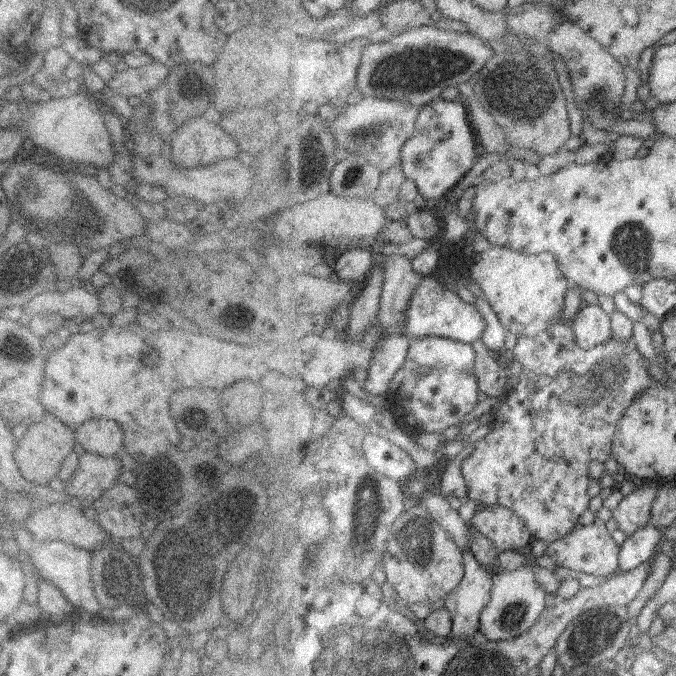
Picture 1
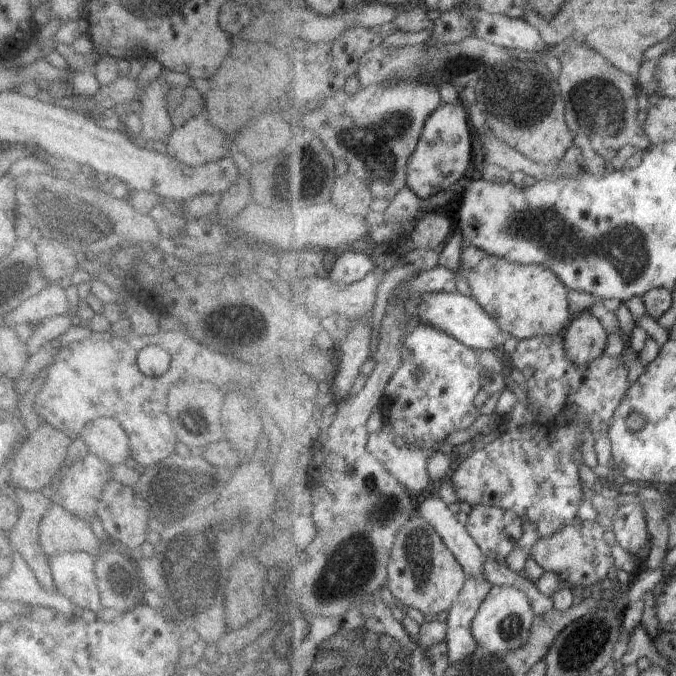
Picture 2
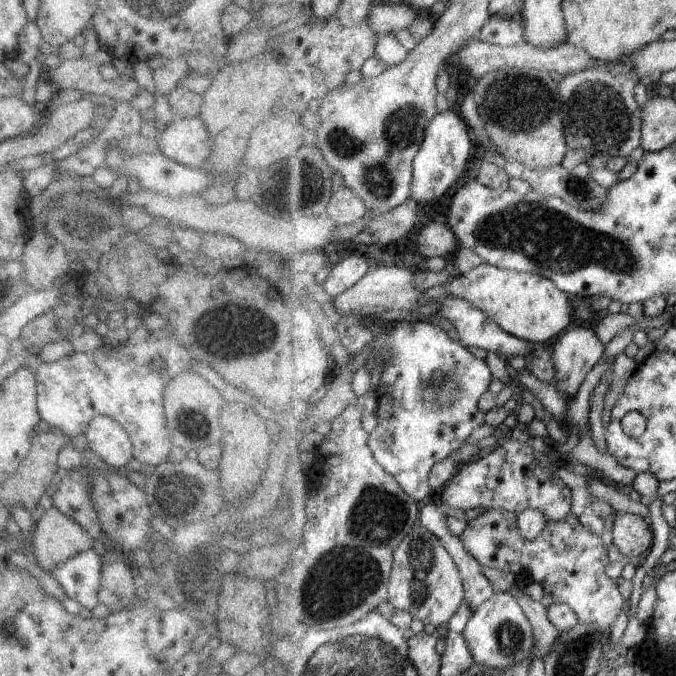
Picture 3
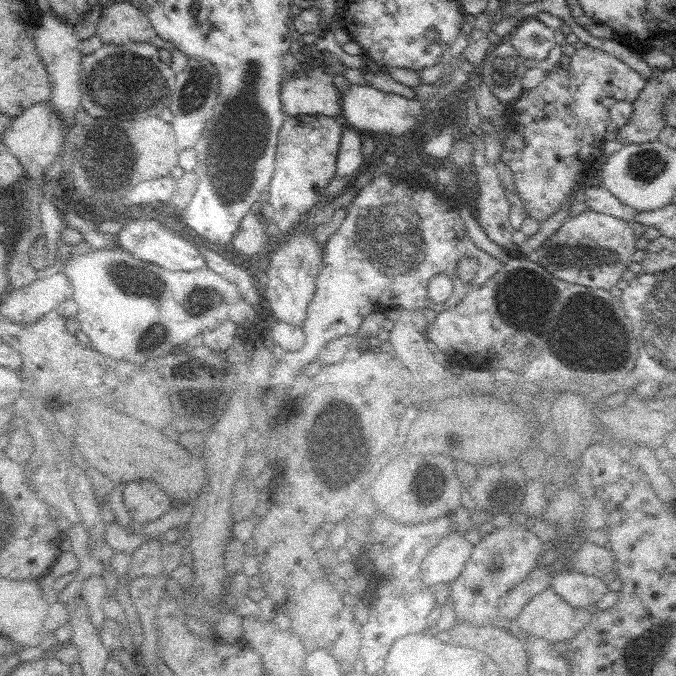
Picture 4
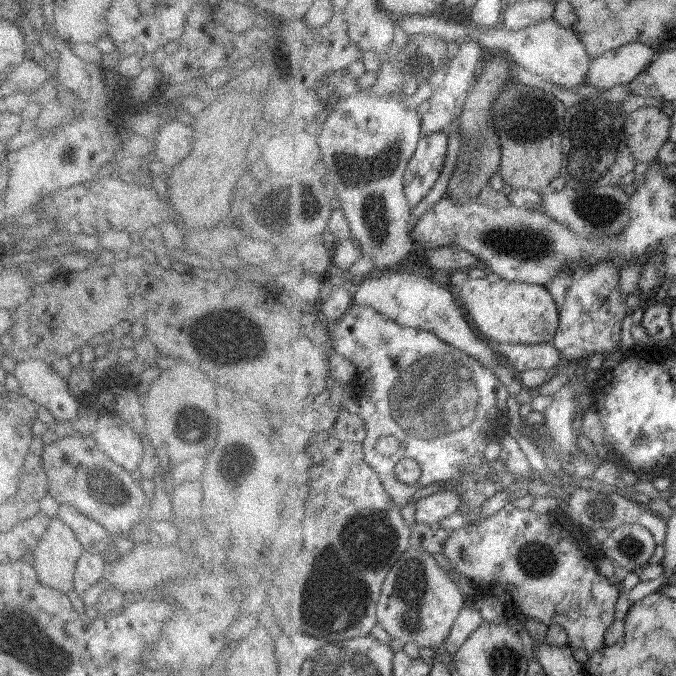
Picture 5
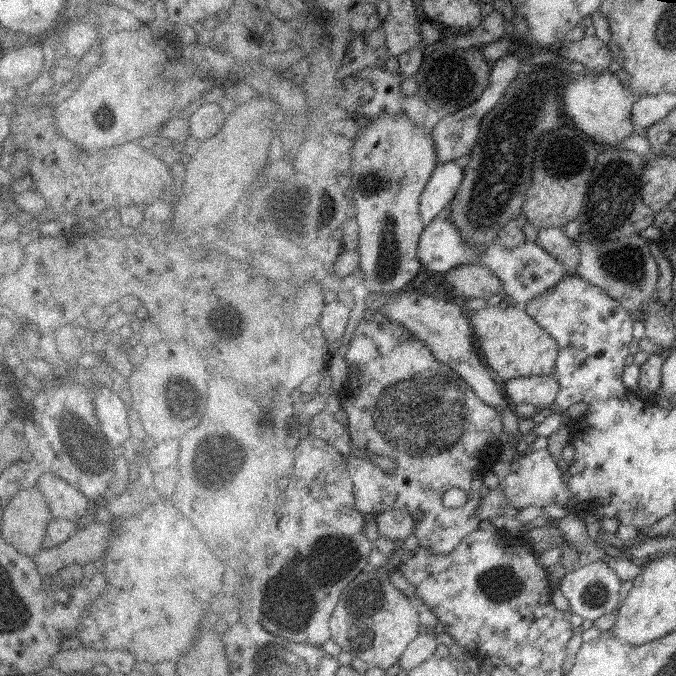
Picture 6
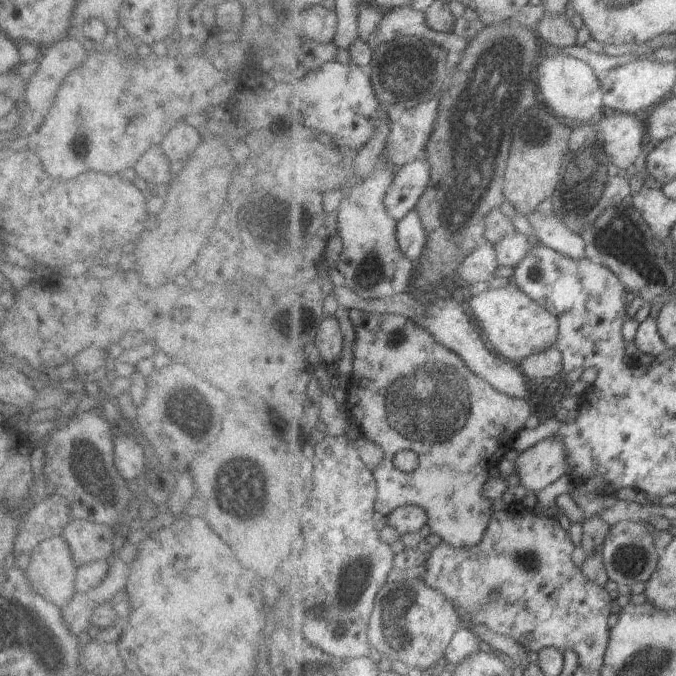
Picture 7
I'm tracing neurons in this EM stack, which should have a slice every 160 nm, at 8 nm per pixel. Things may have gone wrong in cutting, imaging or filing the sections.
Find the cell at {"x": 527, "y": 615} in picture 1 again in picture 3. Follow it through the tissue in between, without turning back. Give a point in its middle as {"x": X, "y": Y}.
{"x": 500, "y": 636}

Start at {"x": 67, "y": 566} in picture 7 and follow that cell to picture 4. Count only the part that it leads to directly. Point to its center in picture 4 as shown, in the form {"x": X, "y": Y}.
{"x": 547, "y": 617}

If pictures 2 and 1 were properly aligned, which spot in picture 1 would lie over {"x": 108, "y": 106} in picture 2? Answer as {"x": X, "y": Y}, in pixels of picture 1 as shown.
{"x": 108, "y": 106}

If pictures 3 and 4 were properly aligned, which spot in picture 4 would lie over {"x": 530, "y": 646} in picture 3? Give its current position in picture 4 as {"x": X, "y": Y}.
{"x": 643, "y": 141}

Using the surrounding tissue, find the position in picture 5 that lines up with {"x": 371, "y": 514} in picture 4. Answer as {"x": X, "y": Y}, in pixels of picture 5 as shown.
{"x": 162, "y": 368}

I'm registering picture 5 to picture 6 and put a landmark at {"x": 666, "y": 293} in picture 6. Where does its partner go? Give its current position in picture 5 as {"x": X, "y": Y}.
{"x": 656, "y": 246}

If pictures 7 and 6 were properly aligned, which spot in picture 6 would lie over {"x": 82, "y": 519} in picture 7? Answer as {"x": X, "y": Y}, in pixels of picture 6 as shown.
{"x": 58, "y": 480}

